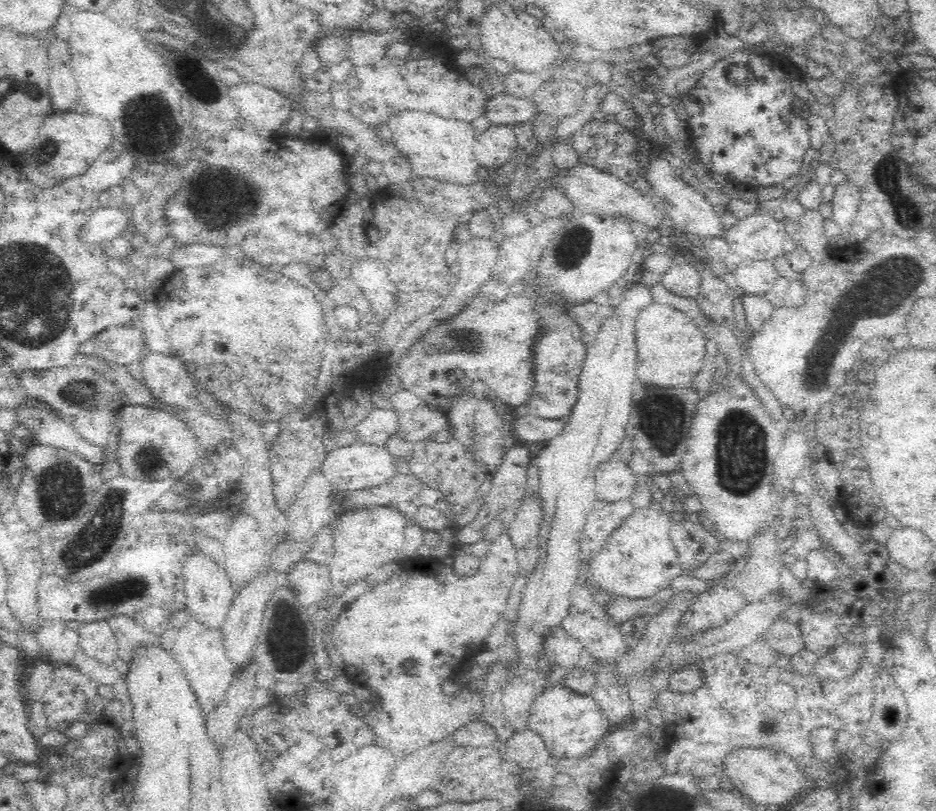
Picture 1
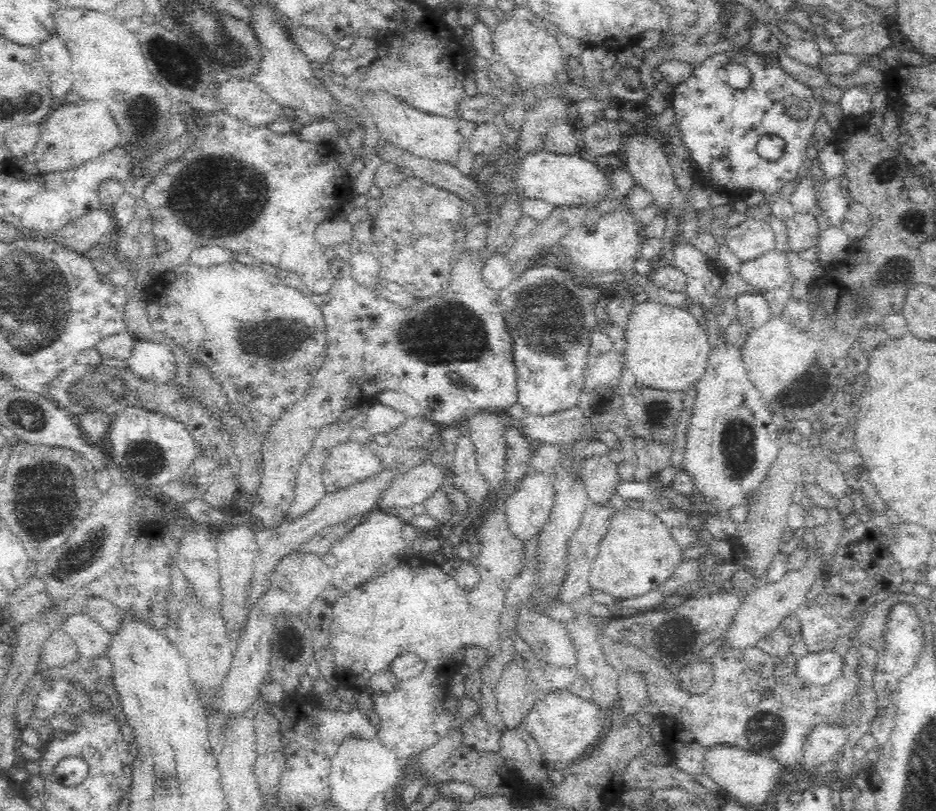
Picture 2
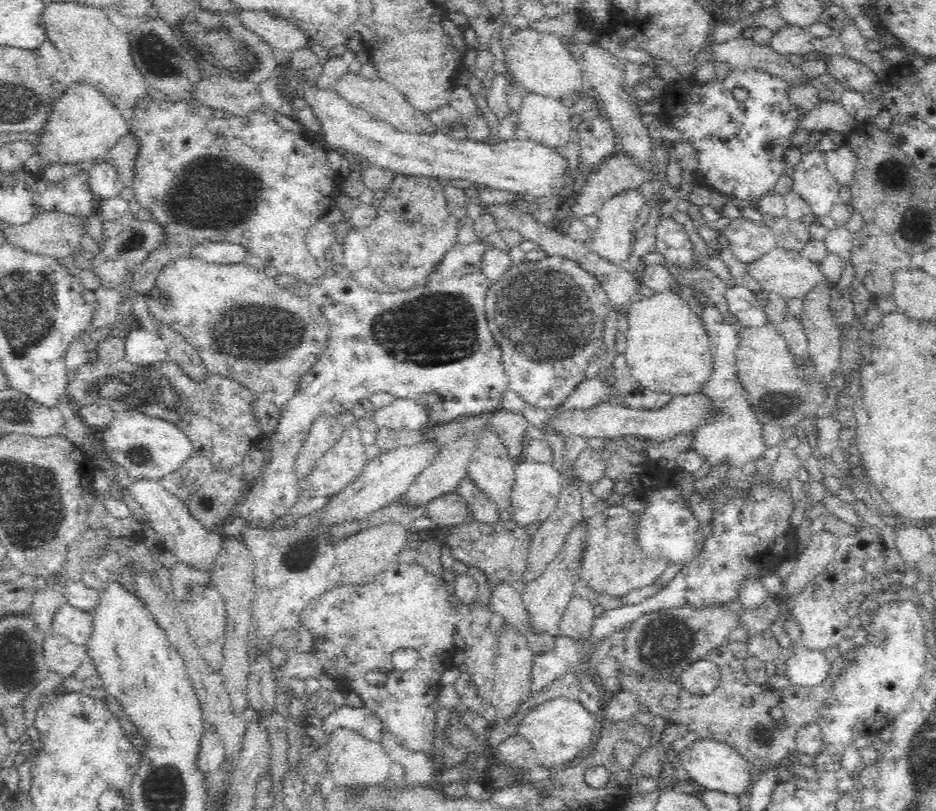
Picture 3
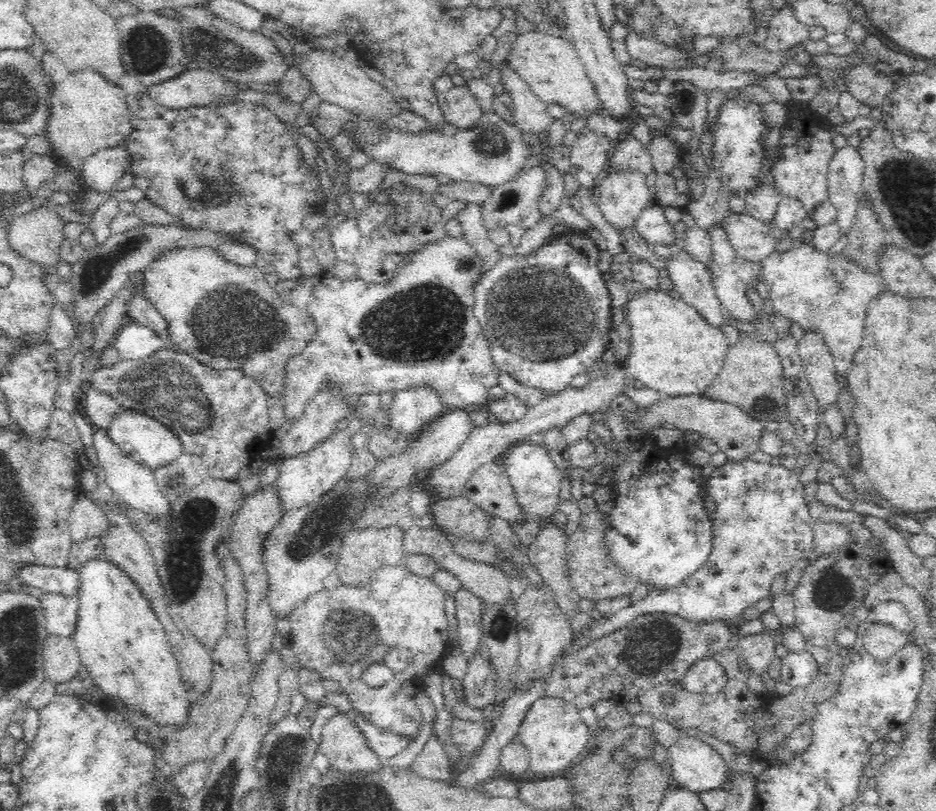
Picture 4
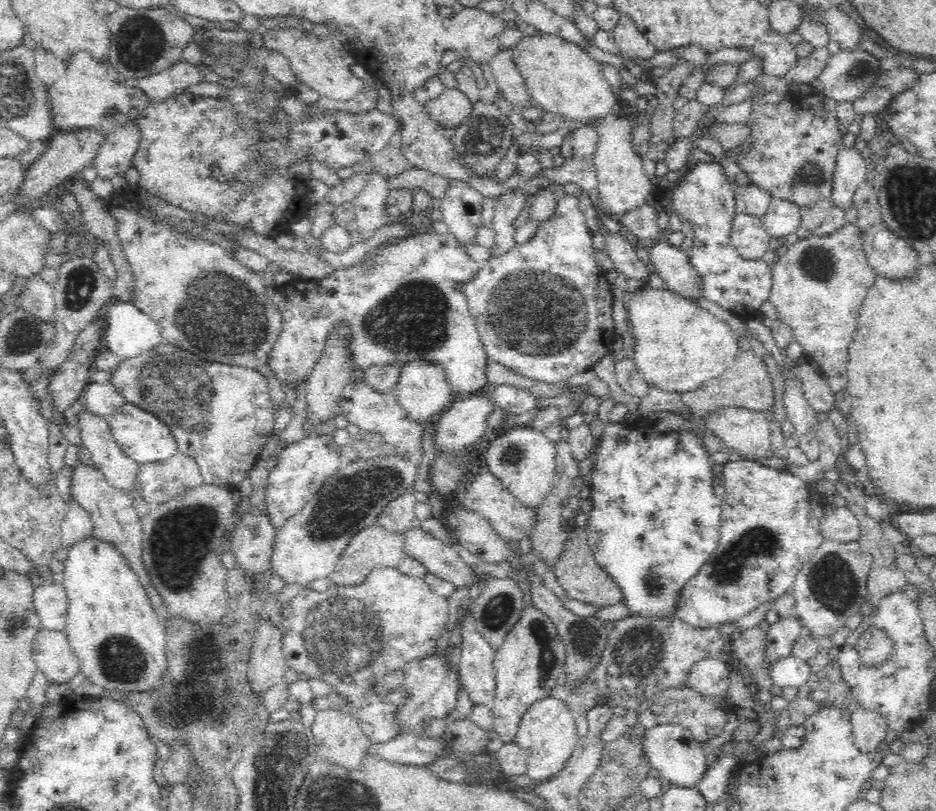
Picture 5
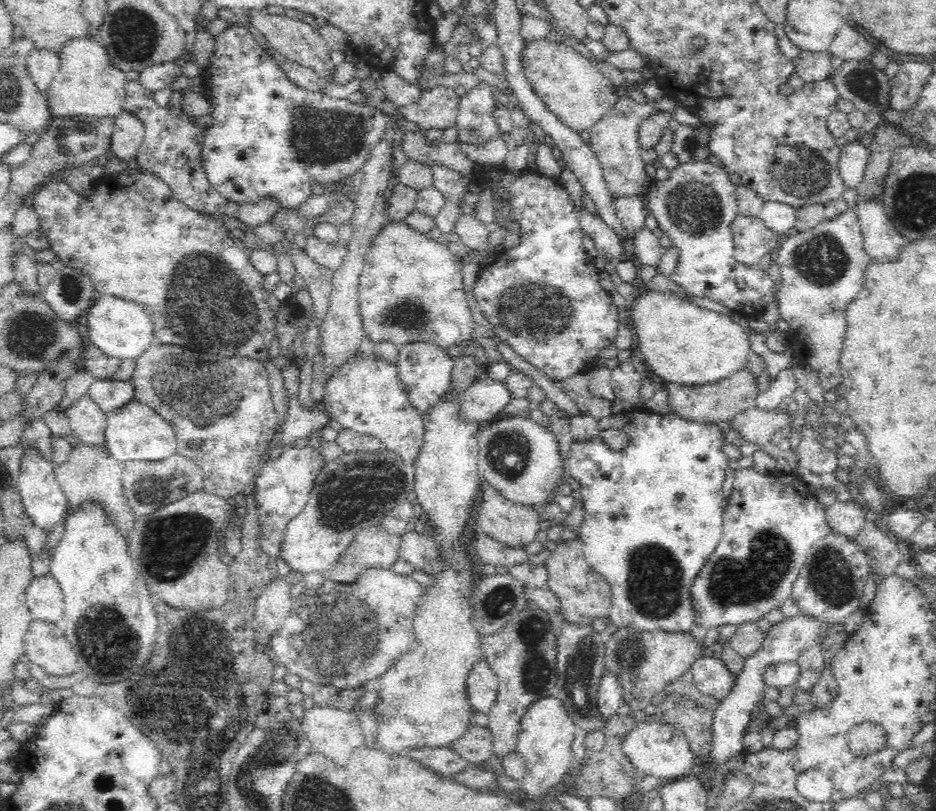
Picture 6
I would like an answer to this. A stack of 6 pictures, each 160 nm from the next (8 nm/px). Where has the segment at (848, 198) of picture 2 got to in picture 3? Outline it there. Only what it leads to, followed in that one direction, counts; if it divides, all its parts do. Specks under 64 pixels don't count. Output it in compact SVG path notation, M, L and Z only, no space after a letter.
M811 146L804 148L801 160L793 170L792 190L802 195L815 216L830 215L834 204L840 202L841 185L827 170L825 152Z

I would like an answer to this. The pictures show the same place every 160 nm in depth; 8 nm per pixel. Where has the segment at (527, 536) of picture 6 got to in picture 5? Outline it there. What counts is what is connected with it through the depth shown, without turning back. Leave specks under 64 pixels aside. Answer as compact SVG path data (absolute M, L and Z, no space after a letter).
M482 469L478 474L470 476L465 485L466 492L461 504L482 513L503 539L518 542L523 538L529 538L536 520L537 509L522 504L512 491L502 484L498 475L494 475L490 470Z

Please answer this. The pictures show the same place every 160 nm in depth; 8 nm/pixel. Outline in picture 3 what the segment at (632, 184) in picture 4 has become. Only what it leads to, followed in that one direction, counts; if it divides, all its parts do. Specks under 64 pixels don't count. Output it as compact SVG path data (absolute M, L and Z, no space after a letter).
M638 189L628 190L608 202L604 202L597 214L599 223L596 225L596 229L591 230L588 238L582 240L584 247L587 247L594 255L604 257L613 265L623 264L628 260L627 257L633 254L636 233L634 224L636 224L640 209L645 203L646 200Z

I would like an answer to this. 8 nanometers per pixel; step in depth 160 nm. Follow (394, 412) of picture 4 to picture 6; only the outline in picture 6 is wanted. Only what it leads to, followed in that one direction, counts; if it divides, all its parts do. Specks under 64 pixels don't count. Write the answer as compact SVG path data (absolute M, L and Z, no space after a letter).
M414 342L400 346L396 365L399 381L404 386L410 405L424 416L440 404L451 389L454 361L445 350L434 344Z

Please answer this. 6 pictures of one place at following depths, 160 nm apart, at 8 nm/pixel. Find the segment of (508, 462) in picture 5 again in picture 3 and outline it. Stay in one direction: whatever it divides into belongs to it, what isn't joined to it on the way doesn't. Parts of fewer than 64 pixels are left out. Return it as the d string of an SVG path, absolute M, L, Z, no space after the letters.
M522 459L515 464L515 481L511 490L511 503L508 512L512 520L522 528L530 524L540 524L549 517L557 507L561 489L561 476L550 464L540 464Z

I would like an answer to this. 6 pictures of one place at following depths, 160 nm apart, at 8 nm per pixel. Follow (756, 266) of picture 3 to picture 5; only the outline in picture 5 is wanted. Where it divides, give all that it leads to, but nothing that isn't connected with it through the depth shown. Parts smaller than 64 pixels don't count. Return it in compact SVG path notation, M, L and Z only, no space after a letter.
M845 223L840 230L830 236L812 234L788 247L786 252L772 264L771 273L773 283L769 302L778 311L779 318L792 327L795 340L800 344L803 352L810 353L810 357L816 358L820 363L820 367L828 375L830 387L834 393L838 393L847 386L848 352L854 334L858 330L858 316L862 310L862 302L877 278L863 250L862 234L859 233L855 223Z

